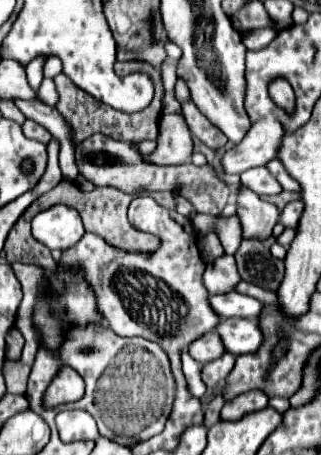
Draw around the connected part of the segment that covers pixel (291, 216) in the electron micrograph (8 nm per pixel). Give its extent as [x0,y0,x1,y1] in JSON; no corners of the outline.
[281,201,303,229]

